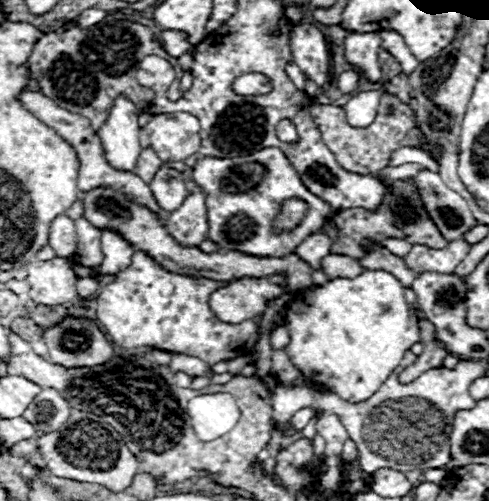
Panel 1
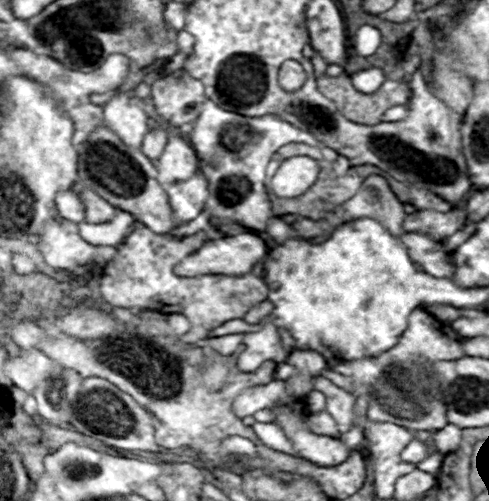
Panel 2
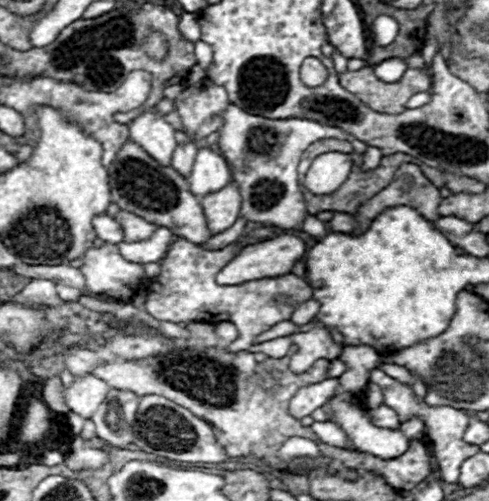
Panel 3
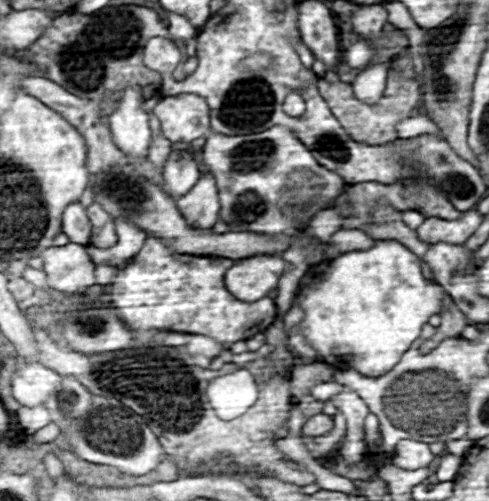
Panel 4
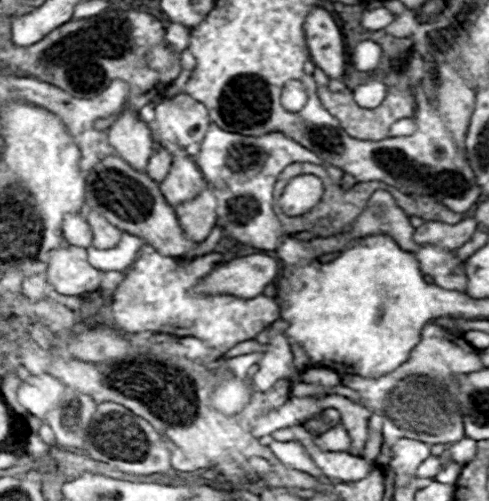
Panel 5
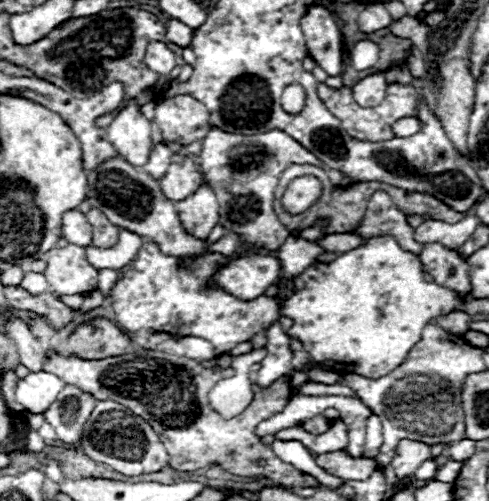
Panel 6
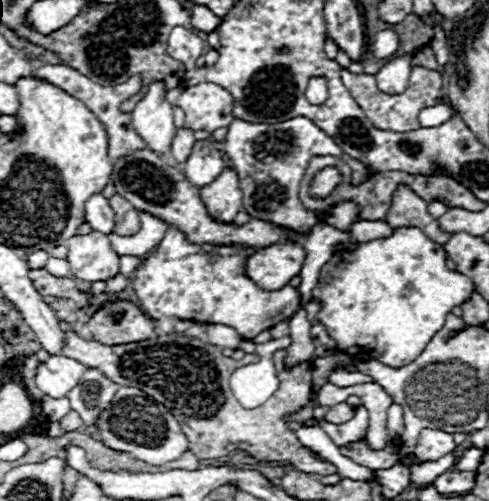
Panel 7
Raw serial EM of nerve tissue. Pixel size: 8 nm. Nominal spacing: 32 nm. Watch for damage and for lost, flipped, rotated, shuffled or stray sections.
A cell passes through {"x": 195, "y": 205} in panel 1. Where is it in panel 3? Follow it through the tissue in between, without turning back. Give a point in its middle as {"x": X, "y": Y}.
{"x": 222, "y": 210}

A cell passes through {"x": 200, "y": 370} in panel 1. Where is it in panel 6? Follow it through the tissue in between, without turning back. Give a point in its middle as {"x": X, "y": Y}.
{"x": 197, "y": 349}

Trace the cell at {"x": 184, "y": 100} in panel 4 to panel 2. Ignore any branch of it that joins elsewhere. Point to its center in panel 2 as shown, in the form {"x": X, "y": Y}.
{"x": 179, "y": 98}

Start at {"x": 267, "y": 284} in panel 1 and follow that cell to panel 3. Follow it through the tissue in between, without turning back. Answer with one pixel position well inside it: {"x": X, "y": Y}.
{"x": 273, "y": 258}

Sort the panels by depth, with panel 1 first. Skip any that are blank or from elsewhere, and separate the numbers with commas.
1, 4, 7, 6, 5, 2, 3

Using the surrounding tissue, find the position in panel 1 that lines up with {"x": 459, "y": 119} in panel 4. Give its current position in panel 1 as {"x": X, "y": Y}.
{"x": 449, "y": 149}

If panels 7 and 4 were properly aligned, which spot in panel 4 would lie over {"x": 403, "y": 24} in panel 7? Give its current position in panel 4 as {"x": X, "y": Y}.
{"x": 379, "y": 35}

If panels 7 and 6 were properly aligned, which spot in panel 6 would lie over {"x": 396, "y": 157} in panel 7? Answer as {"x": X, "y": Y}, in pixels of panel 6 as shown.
{"x": 373, "y": 168}

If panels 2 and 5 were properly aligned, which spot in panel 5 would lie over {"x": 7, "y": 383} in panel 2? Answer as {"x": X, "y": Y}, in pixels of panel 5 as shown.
{"x": 22, "y": 413}

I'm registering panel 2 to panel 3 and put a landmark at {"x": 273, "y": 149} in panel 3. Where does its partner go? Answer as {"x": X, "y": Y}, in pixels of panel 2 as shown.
{"x": 243, "y": 146}

